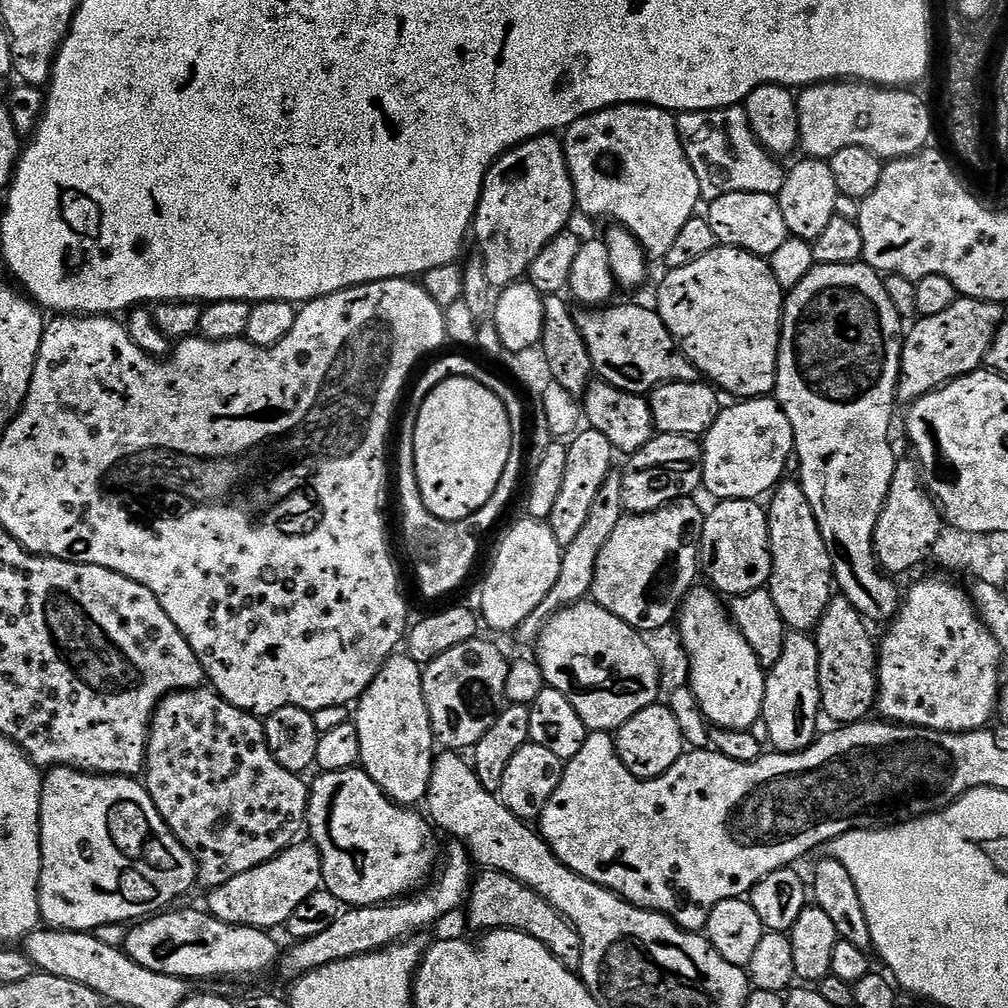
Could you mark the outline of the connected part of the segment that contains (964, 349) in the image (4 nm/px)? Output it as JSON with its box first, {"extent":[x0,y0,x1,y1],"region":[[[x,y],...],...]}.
{"extent":[896,298,1005,406],"region":[[[957,298],[954,306],[942,310],[942,314],[920,316],[915,321],[917,324],[907,329],[904,338],[900,355],[900,377],[896,387],[897,401],[901,405],[911,406],[935,388],[968,376],[971,372],[981,371],[988,359],[988,351],[996,332],[1005,318],[1005,305],[967,298]]]}

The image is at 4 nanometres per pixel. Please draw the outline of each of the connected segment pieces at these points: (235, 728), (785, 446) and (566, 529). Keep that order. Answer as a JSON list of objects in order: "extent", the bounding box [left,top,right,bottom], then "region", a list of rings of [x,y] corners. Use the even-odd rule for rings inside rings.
[{"extent":[142,687,310,890],"region":[[[211,687],[172,692],[152,712],[142,783],[158,814],[162,814],[162,822],[196,859],[196,878],[204,890],[222,886],[222,882],[270,862],[294,843],[308,819],[310,784],[304,779],[301,773],[278,766],[274,754],[270,754],[261,717],[226,702]]]},{"extent":[703,402,794,498],"region":[[[736,402],[732,408],[732,420],[740,424],[732,432],[729,440],[720,440],[717,444],[703,445],[704,449],[704,482],[703,487],[708,488],[708,492],[715,498],[728,498],[735,493],[737,497],[760,498],[767,486],[768,480],[776,482],[781,479],[780,468],[787,462],[788,456],[793,455],[794,448],[789,437],[784,436],[764,436],[760,437],[760,432],[756,429],[756,424],[752,420],[744,420],[747,414],[747,403]],[[780,476],[780,477],[779,477]],[[736,491],[736,492],[732,492]]]},{"extent":[546,427,614,546],"region":[[[585,427],[571,437],[566,454],[566,475],[562,481],[562,490],[554,501],[554,510],[550,510],[546,523],[552,527],[554,538],[558,538],[561,546],[574,542],[574,538],[582,530],[586,518],[590,514],[590,506],[594,503],[598,490],[602,490],[602,482],[614,471],[612,464],[614,449],[606,434],[598,434],[598,430]]]}]

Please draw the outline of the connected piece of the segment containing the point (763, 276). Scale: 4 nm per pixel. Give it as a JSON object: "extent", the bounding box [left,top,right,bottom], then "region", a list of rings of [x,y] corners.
{"extent":[654,246,786,398],"region":[[[718,246],[710,250],[710,254],[702,254],[702,258],[690,262],[690,266],[673,268],[667,274],[669,276],[660,284],[654,307],[701,377],[711,381],[721,393],[729,392],[736,396],[732,398],[764,396],[767,392],[769,395],[776,386],[780,325],[786,296],[778,286],[767,259],[741,248]]]}

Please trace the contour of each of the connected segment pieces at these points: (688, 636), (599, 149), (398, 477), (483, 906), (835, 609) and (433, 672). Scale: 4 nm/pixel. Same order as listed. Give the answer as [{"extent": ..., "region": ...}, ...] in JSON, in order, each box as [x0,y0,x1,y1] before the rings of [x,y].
[{"extent":[678,587,766,730],"region":[[[693,587],[678,609],[680,640],[688,655],[692,693],[698,698],[698,706],[709,725],[750,730],[762,720],[766,670],[758,662],[754,650],[750,650],[750,642],[746,642],[733,624],[725,601],[711,587],[700,587]]]},{"extent":[562,104,702,257],"region":[[[617,104],[614,108],[604,108],[600,112],[591,112],[589,116],[583,116],[581,120],[576,120],[569,126],[563,133],[562,143],[572,185],[576,191],[577,209],[581,213],[584,211],[588,216],[609,216],[612,222],[615,222],[621,228],[625,228],[627,232],[632,232],[634,238],[638,238],[638,242],[642,245],[645,252],[648,253],[649,257],[664,257],[670,250],[670,246],[674,246],[674,238],[678,238],[682,226],[686,226],[686,222],[690,222],[693,216],[697,215],[699,208],[696,207],[702,204],[700,187],[698,186],[698,174],[694,174],[694,170],[684,153],[684,147],[676,129],[676,116],[664,108],[656,108],[652,104]]]},{"extent":[394,356,524,600],"region":[[[444,356],[441,360],[433,359],[428,369],[415,377],[414,383],[410,388],[410,396],[412,392],[412,408],[420,409],[422,402],[426,402],[426,398],[430,394],[430,390],[434,390],[434,386],[438,386],[442,382],[446,382],[455,376],[465,376],[474,382],[478,382],[482,386],[489,388],[495,396],[499,396],[500,400],[506,406],[506,414],[512,419],[512,445],[510,446],[510,462],[506,462],[506,470],[502,470],[502,478],[498,478],[498,486],[494,490],[494,494],[490,494],[490,502],[486,502],[486,506],[482,506],[482,510],[478,510],[470,518],[465,520],[439,520],[434,518],[434,514],[430,514],[430,510],[426,510],[426,506],[422,502],[422,494],[420,487],[416,481],[416,467],[414,466],[414,430],[416,429],[415,415],[409,414],[404,421],[399,421],[398,432],[400,428],[400,449],[395,449],[394,460],[396,456],[397,468],[394,468],[394,484],[400,487],[400,516],[404,519],[404,548],[408,551],[408,556],[412,559],[412,568],[416,571],[416,584],[420,587],[420,592],[430,599],[436,600],[439,596],[448,596],[464,579],[468,576],[468,571],[472,568],[472,563],[476,560],[476,551],[479,550],[480,544],[476,539],[483,532],[488,532],[500,520],[500,515],[508,508],[508,503],[512,500],[512,495],[516,492],[516,487],[520,484],[520,471],[524,468],[524,428],[520,423],[524,420],[524,404],[520,401],[520,396],[503,380],[500,376],[495,376],[488,368],[483,368],[476,360],[471,360],[468,356]]]},{"extent":[466,871,582,969],"region":[[[481,871],[473,879],[466,901],[467,908],[470,927],[480,928],[479,930],[513,928],[515,932],[521,932],[542,942],[542,946],[546,946],[546,950],[550,950],[550,954],[554,954],[554,958],[558,958],[562,966],[579,969],[582,962],[582,938],[578,930],[567,918],[558,914],[558,910],[554,910],[554,906],[550,906],[546,898],[542,898],[534,890],[530,890],[530,886],[518,882],[510,874]]]},{"extent":[814,594,878,726],"region":[[[836,594],[814,629],[820,659],[820,706],[823,715],[840,726],[867,721],[877,707],[878,644],[875,639],[872,641],[867,626],[864,615],[844,595]]]},{"extent":[423,638,509,750],"region":[[[473,638],[470,642],[462,642],[462,646],[454,646],[454,650],[446,650],[446,654],[426,665],[423,669],[424,697],[437,745],[448,750],[476,747],[478,738],[494,726],[498,709],[505,703],[509,663],[509,657],[500,653],[498,645]]]}]

